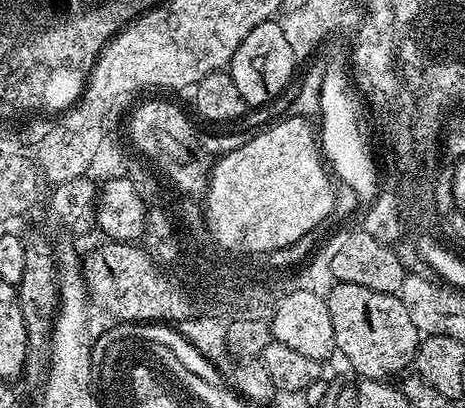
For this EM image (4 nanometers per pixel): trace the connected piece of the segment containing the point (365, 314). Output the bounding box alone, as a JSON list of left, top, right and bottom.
[327,282,423,381]

